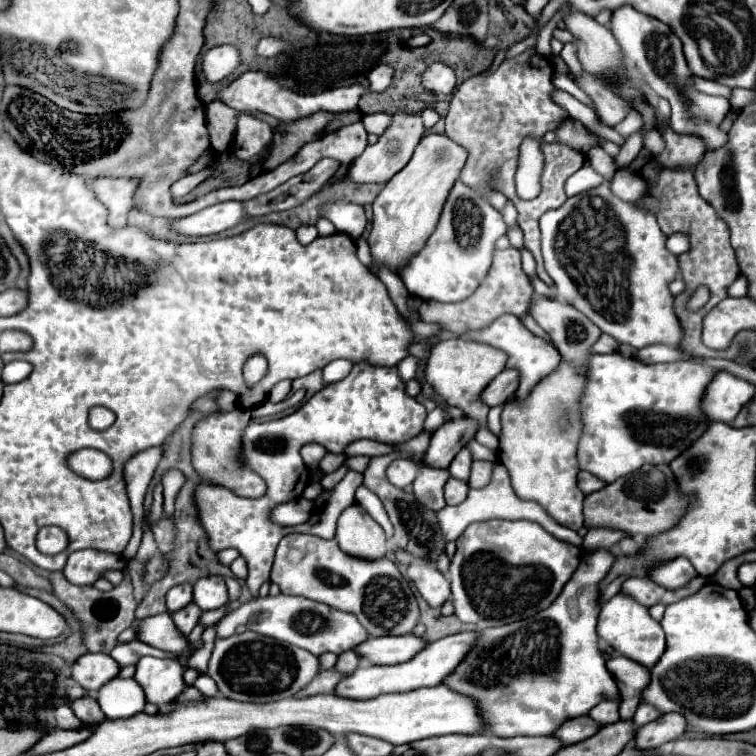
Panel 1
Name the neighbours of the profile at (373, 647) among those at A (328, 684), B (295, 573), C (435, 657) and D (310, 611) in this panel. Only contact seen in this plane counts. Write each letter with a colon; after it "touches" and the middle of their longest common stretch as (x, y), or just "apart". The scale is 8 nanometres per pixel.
A: apart
B: touches (391, 635)
C: touches (399, 662)
D: touches (360, 643)

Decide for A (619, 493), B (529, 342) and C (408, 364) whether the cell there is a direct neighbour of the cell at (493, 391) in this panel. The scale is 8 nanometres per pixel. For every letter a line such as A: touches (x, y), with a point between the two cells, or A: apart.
A: apart
B: touches (517, 379)
C: apart

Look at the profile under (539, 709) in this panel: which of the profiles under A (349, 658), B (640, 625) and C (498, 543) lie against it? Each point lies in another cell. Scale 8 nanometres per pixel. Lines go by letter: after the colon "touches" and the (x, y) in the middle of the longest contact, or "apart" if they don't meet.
A: apart
B: touches (596, 625)
C: touches (539, 610)

